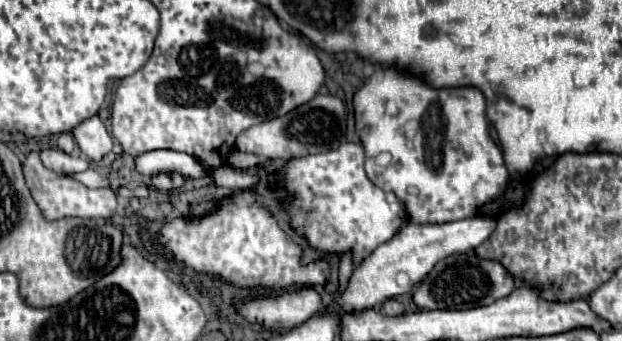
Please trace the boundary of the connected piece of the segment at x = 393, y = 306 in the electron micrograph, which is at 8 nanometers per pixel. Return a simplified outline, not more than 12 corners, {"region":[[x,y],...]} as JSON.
{"region":[[396,299],[382,303],[382,315],[394,317],[404,313],[404,305]]}

